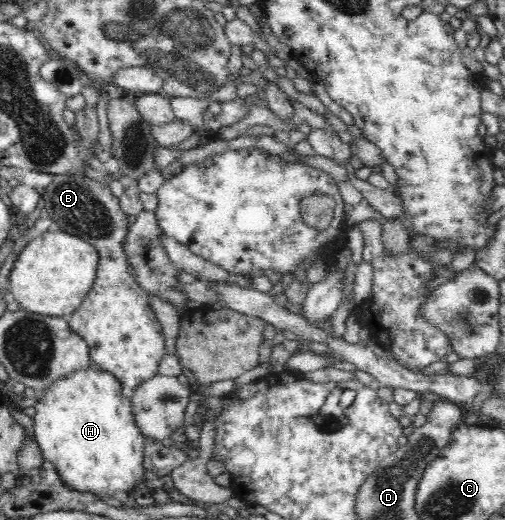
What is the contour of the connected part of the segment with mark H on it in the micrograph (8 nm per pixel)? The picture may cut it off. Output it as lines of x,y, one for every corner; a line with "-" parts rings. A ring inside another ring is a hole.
91,363
86,369
75,371
49,385
35,404
35,409
33,437
44,459
56,466
62,482
68,488
98,496
113,496
116,491
130,493
142,482
146,438
135,422
131,399
124,395
122,384
112,373
96,368

